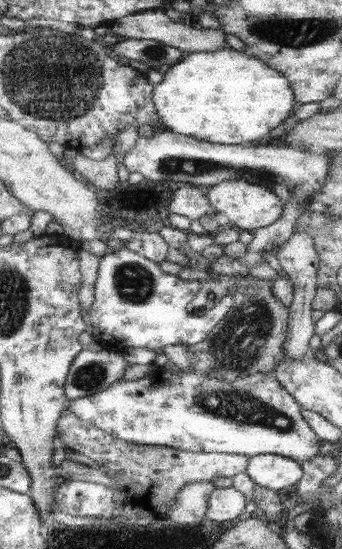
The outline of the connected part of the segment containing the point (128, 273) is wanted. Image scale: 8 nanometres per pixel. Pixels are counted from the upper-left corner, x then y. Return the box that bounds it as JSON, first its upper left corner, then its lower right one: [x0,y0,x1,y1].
[88,247,234,352]

